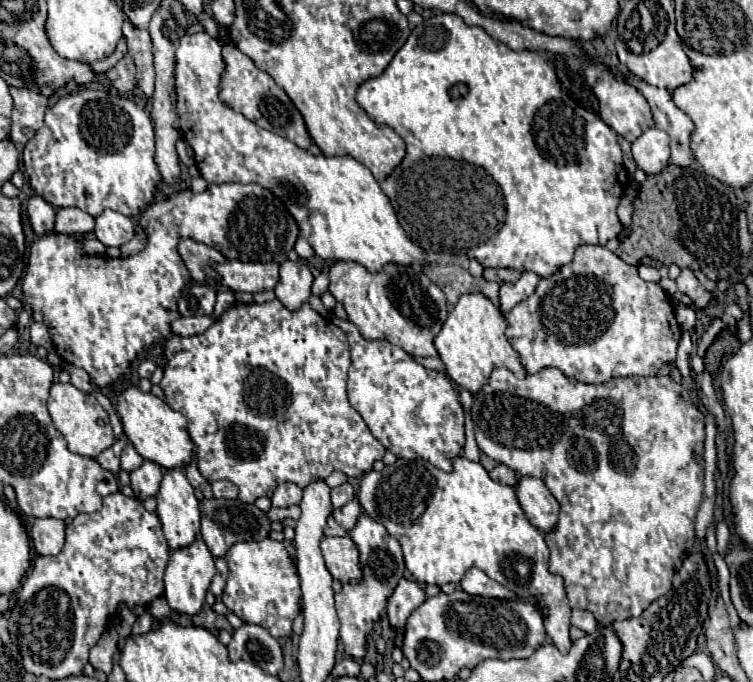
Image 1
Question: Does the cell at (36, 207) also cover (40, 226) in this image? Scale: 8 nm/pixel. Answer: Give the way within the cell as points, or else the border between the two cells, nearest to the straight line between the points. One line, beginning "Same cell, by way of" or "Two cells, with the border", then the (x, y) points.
Same cell, by way of (37, 217)

